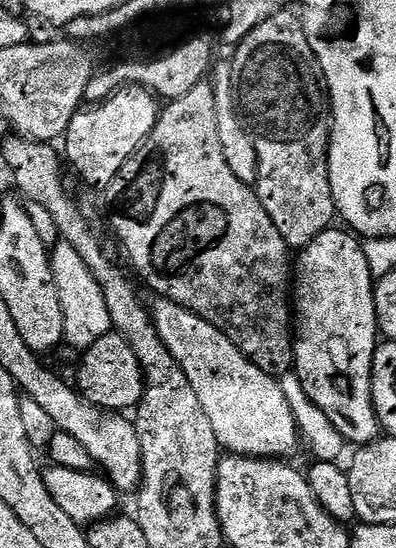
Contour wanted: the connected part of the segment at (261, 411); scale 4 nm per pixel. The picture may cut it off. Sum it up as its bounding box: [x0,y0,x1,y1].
[150,298,301,460]

